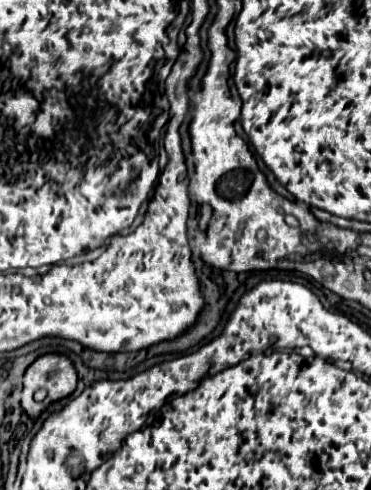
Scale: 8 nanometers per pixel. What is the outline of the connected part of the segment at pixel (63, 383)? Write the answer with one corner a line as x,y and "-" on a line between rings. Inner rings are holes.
61,354
41,356
27,368
23,376
21,406
31,420
37,420
49,408
49,404
73,394
75,386
77,386
77,372
69,358
-
39,388
47,390
47,398
43,402
33,400
33,394

